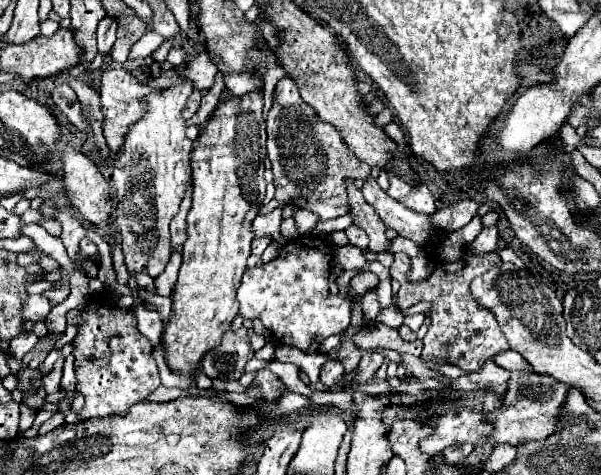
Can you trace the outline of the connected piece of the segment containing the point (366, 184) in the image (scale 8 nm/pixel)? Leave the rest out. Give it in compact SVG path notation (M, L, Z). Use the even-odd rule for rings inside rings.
M367 176L363 180L363 188L361 192L365 194L365 200L369 204L373 204L377 216L381 216L383 224L387 228L393 228L399 232L399 236L405 236L409 240L413 240L415 244L425 244L425 240L429 238L431 230L435 230L435 226L429 222L429 218L425 214L413 212L409 208L405 208L401 202L389 198L377 184L377 180L373 176Z

